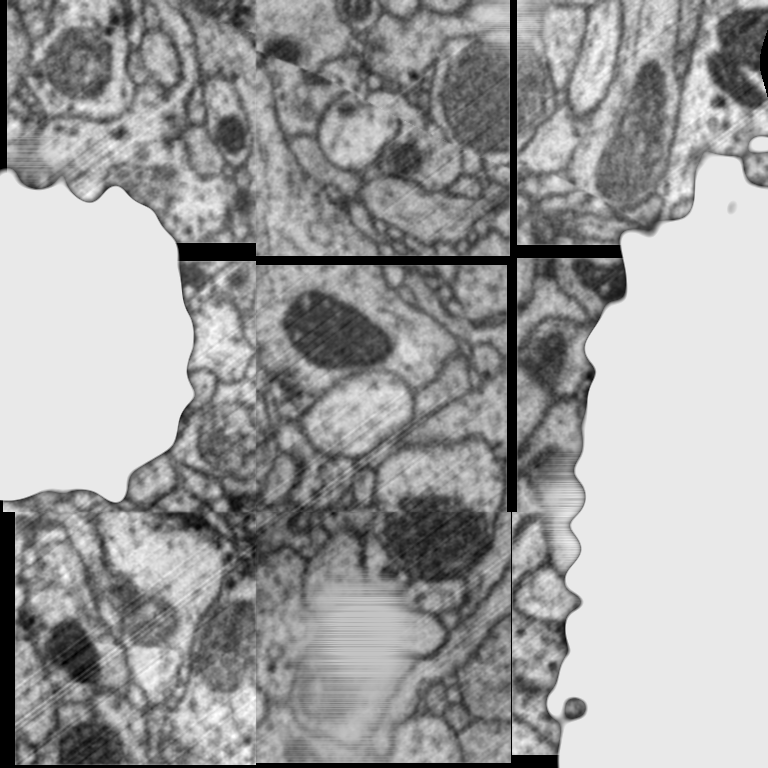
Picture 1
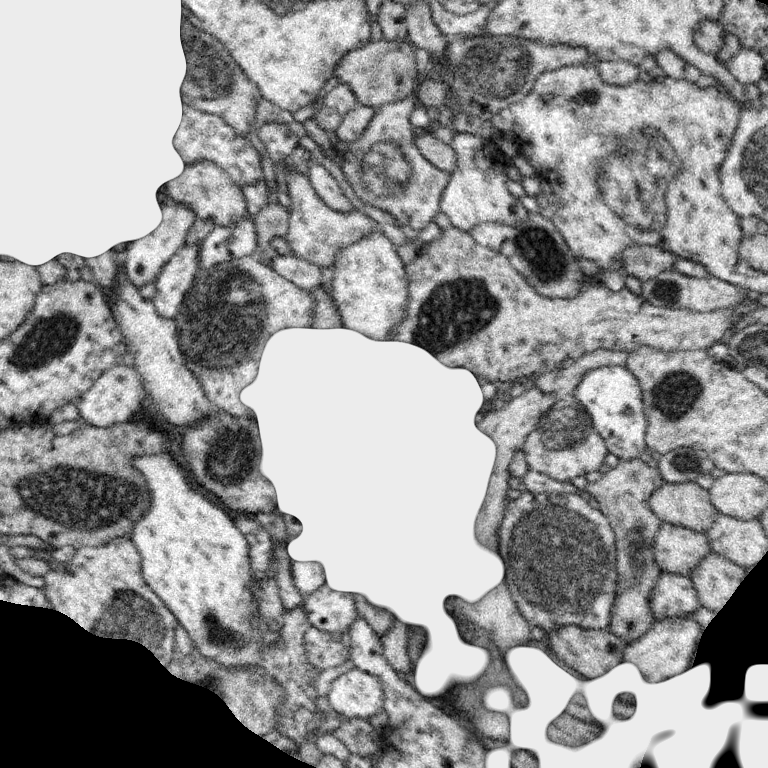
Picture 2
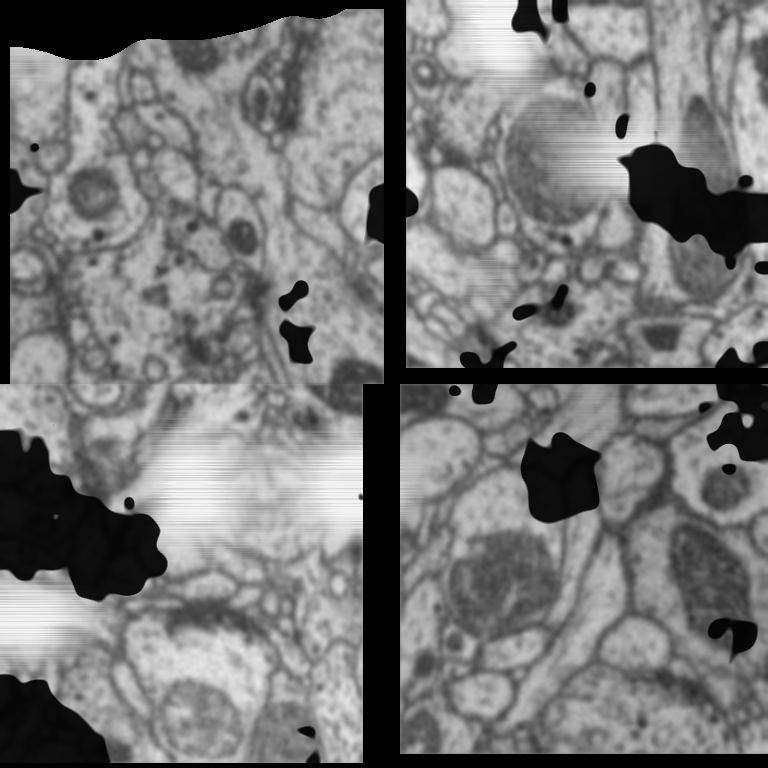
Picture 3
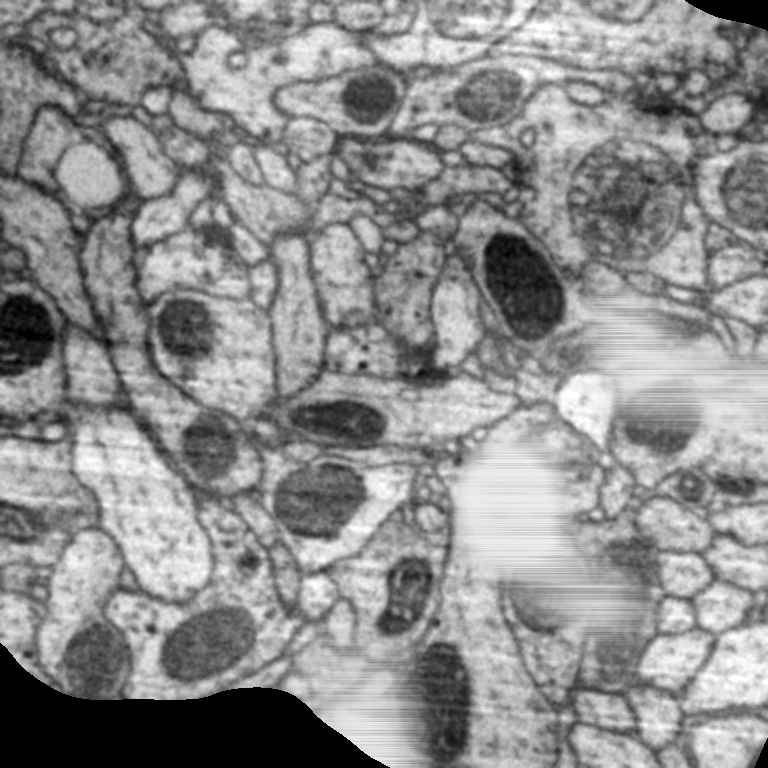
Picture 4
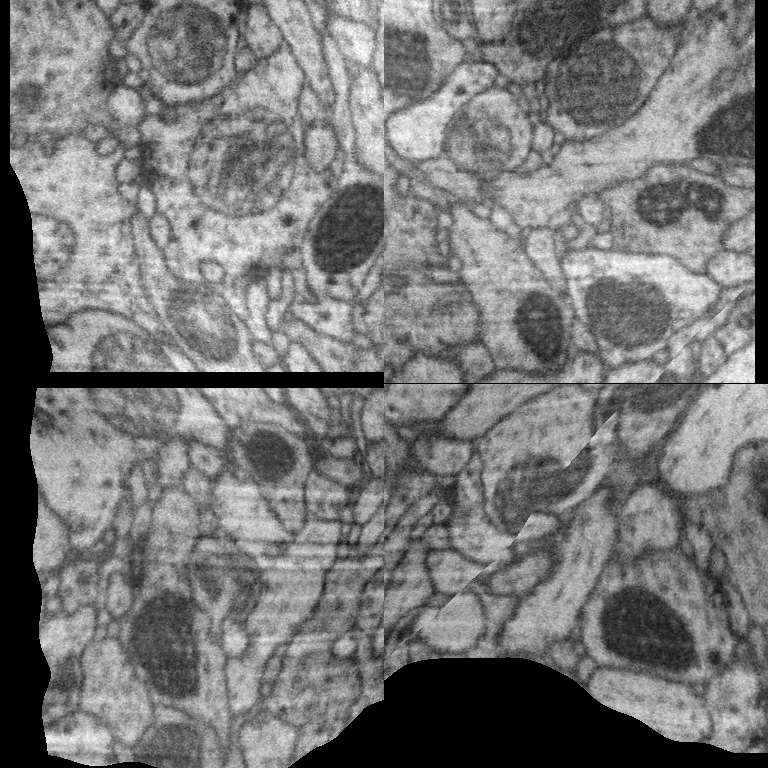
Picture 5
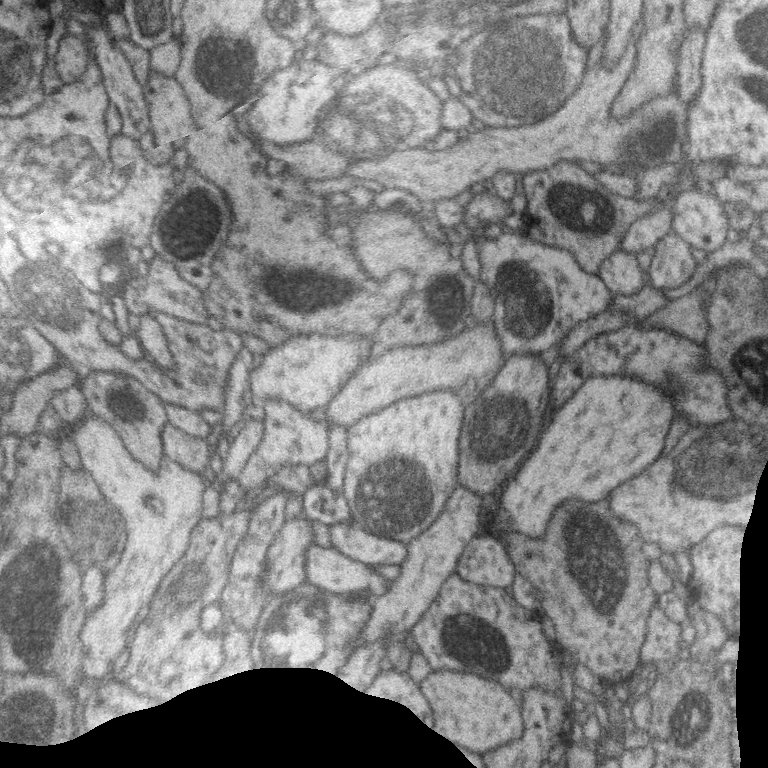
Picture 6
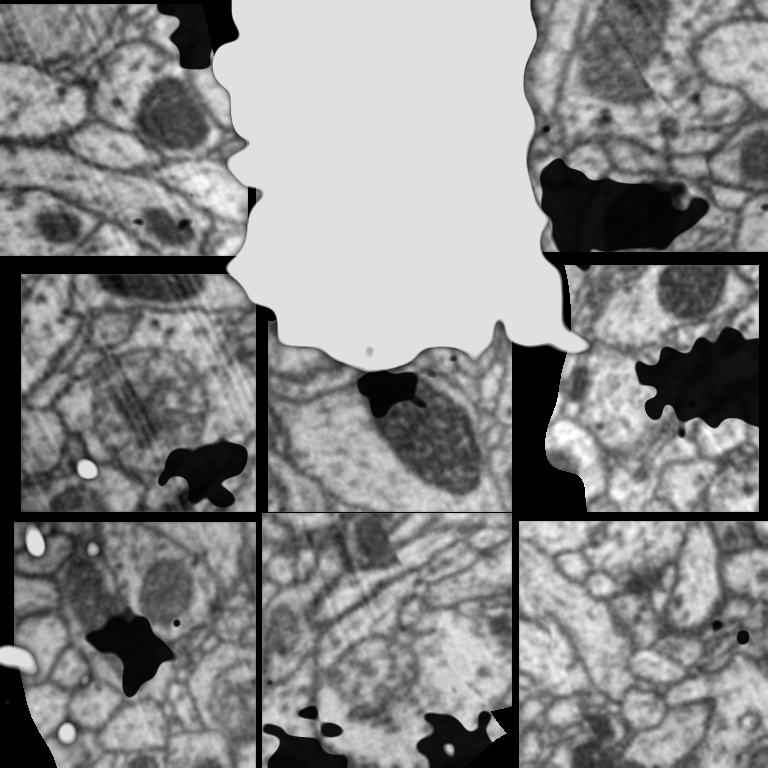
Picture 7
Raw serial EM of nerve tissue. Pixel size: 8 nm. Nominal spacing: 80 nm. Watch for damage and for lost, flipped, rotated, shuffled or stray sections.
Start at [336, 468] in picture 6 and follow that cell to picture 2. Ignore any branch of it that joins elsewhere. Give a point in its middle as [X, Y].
[307, 276]

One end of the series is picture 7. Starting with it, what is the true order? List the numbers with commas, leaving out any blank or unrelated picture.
7, 4, 5, 6, 2, 1, 3

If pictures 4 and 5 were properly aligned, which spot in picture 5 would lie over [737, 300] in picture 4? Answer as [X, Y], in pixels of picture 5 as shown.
[291, 21]

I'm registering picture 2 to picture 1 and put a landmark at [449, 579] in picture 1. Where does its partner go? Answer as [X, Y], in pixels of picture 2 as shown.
[179, 314]

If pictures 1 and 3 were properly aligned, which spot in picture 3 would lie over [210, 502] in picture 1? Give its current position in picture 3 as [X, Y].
[260, 587]

